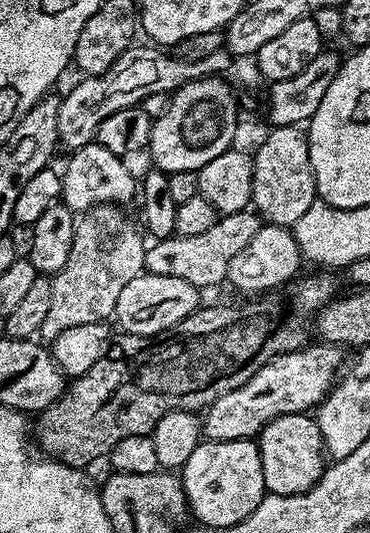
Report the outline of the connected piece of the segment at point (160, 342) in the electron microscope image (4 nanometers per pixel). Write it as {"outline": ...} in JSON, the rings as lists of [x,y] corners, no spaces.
{"outline":[[[317,270],[314,276],[298,275],[289,281],[288,284],[282,284],[279,290],[270,290],[264,294],[258,295],[256,298],[249,298],[246,304],[233,304],[230,308],[206,308],[201,306],[197,311],[191,313],[189,317],[183,318],[171,329],[161,332],[155,336],[131,336],[126,334],[119,335],[117,340],[114,339],[109,345],[109,351],[105,357],[99,362],[95,362],[95,366],[91,366],[91,370],[87,370],[87,374],[76,377],[66,387],[64,395],[60,400],[52,404],[50,408],[46,408],[44,412],[36,417],[37,420],[37,444],[42,448],[40,451],[46,457],[60,460],[62,464],[71,466],[72,468],[88,469],[88,464],[93,464],[97,459],[108,457],[112,448],[122,442],[123,438],[134,437],[135,435],[148,436],[152,433],[153,428],[159,422],[159,418],[163,418],[163,414],[171,414],[172,412],[195,412],[200,413],[206,408],[210,408],[215,402],[215,398],[219,398],[223,394],[227,394],[231,390],[235,390],[239,386],[243,386],[243,382],[247,382],[254,374],[263,366],[267,366],[267,362],[271,362],[277,356],[282,356],[288,352],[294,352],[300,348],[306,347],[310,343],[311,333],[315,328],[315,317],[320,312],[321,307],[329,304],[338,295],[337,280],[332,271]]]}

